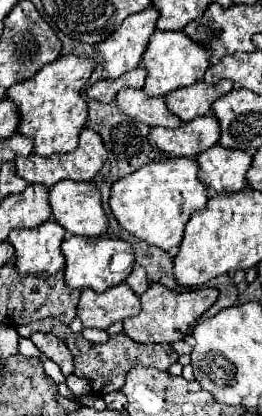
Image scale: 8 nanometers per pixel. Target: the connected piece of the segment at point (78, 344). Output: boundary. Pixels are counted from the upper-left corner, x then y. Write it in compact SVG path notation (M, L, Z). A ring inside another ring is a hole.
M40 319L40 321L32 321L28 325L22 325L18 327L18 335L20 337L30 337L34 331L46 331L46 333L52 333L56 337L60 337L68 349L72 351L74 355L74 365L76 365L76 375L78 377L84 377L92 383L92 389L96 395L106 395L106 393L112 393L112 391L120 391L122 385L124 385L124 377L126 373L136 367L136 365L142 365L142 367L156 367L160 371L168 371L168 367L172 363L176 363L179 359L178 353L172 349L172 345L166 343L136 343L132 341L128 335L124 333L118 333L114 337L108 339L108 343L102 343L102 345L94 345L90 341L86 341L80 333L72 333L68 325L60 323L60 321L52 321L52 319Z

